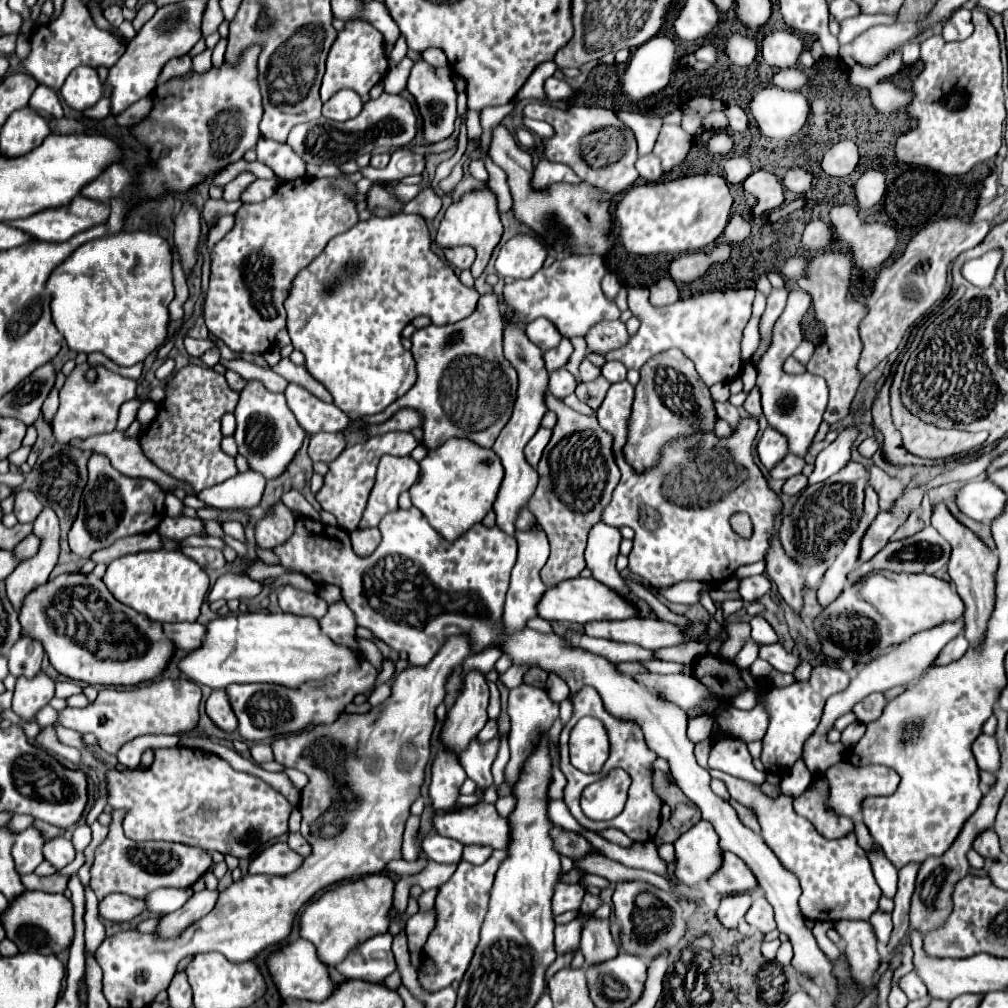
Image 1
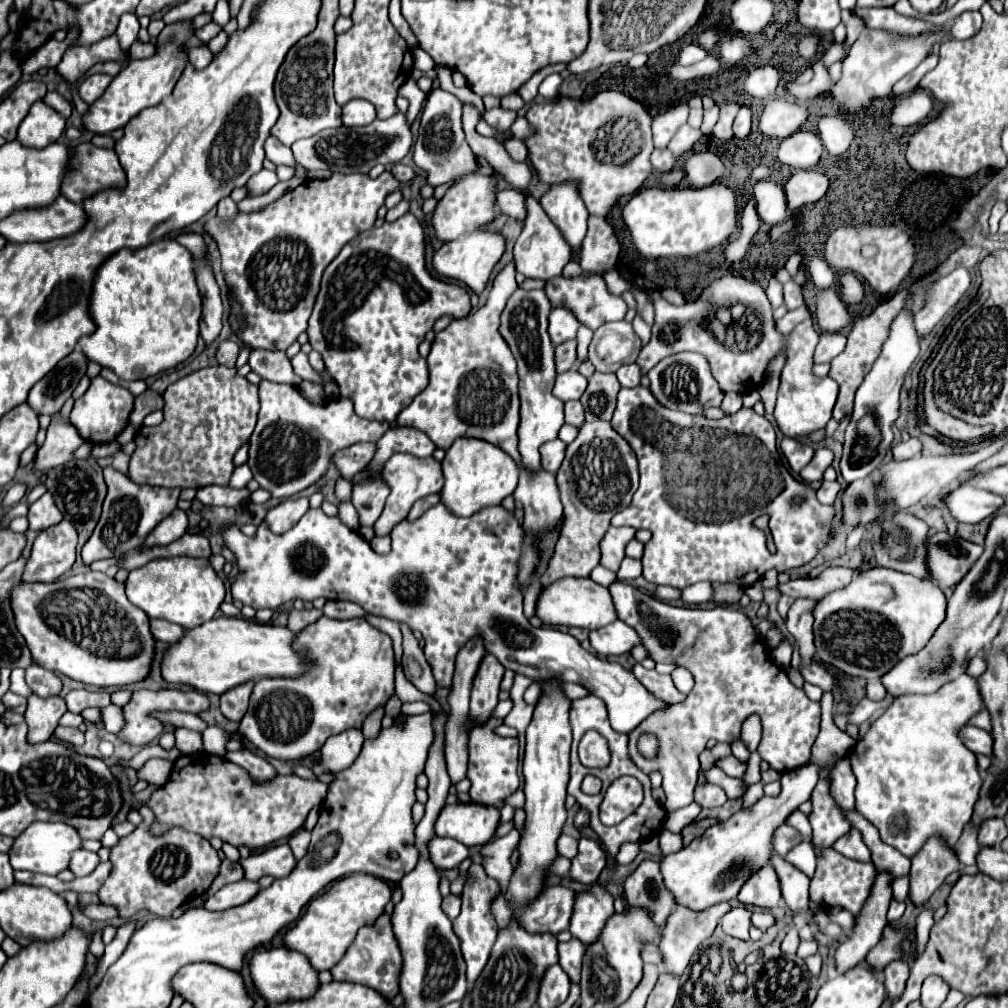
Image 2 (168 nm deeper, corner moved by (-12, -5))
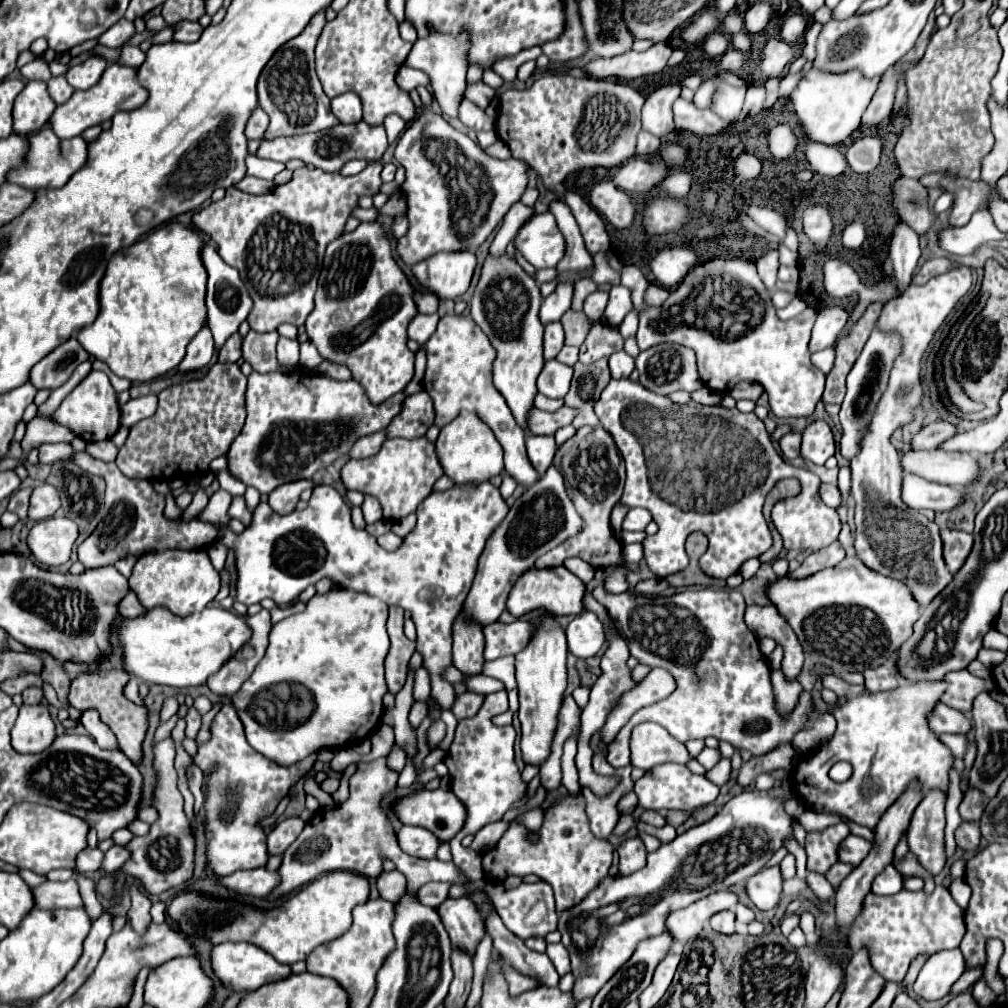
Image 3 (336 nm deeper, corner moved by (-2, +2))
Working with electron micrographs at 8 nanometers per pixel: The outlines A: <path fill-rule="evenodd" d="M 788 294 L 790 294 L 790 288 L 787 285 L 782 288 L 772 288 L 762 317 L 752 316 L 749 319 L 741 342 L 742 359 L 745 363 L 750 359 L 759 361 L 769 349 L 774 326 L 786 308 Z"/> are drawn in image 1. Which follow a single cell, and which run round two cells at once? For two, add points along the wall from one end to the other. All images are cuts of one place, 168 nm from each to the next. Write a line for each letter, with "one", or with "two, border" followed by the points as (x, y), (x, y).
A: two, border (761, 317), (758, 325), (759, 342), (752, 354), (752, 358)

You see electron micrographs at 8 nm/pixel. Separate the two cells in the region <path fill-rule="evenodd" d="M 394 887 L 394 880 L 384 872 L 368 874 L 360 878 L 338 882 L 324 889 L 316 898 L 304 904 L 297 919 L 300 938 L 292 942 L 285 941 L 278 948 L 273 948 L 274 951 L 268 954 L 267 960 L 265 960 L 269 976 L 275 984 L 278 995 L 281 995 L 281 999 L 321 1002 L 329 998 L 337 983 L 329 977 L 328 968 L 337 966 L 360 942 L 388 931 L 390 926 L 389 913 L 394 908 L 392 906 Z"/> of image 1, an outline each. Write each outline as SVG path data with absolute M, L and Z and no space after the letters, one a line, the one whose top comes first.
M382 872L344 880L324 889L302 907L297 919L299 936L313 944L322 964L337 966L360 942L388 931L394 887L394 880Z
M300 937L292 942L285 941L278 948L273 949L274 951L268 954L265 964L267 970L269 970L269 976L275 984L275 989L277 989L278 995L281 995L282 1000L298 999L321 1002L329 998L337 983L329 977L329 967L318 960L313 944Z

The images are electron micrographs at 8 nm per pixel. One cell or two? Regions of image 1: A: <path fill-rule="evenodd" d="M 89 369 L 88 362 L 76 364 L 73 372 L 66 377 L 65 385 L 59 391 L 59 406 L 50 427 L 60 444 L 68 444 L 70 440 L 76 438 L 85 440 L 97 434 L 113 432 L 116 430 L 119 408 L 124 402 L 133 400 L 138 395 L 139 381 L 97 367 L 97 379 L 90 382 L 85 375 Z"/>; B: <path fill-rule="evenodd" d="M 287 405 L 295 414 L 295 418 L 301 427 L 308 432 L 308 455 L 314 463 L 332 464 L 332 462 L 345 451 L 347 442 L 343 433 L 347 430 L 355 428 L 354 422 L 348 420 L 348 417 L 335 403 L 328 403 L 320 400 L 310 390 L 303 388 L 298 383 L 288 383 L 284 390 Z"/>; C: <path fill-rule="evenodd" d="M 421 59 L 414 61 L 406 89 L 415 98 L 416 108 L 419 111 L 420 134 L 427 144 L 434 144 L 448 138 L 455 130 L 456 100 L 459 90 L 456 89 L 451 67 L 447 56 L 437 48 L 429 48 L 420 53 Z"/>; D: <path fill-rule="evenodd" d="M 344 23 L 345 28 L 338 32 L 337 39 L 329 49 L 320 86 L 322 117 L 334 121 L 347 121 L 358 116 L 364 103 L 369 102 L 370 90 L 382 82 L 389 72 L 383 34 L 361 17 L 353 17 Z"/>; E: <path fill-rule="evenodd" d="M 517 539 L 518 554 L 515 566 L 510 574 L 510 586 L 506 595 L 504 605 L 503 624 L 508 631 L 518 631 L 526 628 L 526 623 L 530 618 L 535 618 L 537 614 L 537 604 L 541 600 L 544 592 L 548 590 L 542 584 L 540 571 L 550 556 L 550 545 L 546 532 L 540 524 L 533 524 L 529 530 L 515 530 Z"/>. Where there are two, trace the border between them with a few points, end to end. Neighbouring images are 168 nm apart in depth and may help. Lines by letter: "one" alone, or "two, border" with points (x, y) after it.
A: one
B: two, border (342, 433), (340, 431), (318, 431), (308, 436)
C: two, border (421, 59), (435, 67), (447, 65)
D: two, border (323, 103), (343, 88), (352, 89), (363, 103)
E: one

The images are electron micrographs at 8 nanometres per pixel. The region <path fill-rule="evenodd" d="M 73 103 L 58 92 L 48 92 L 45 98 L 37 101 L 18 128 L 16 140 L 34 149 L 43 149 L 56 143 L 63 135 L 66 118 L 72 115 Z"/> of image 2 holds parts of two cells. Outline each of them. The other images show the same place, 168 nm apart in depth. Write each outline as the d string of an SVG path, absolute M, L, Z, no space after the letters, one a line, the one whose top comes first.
M48 92L42 101L48 107L52 107L56 113L60 113L64 118L69 118L74 110L73 103L65 99L58 92Z
M42 100L37 101L19 125L16 140L24 147L43 149L60 139L66 130L65 122L66 118L60 113L56 113Z

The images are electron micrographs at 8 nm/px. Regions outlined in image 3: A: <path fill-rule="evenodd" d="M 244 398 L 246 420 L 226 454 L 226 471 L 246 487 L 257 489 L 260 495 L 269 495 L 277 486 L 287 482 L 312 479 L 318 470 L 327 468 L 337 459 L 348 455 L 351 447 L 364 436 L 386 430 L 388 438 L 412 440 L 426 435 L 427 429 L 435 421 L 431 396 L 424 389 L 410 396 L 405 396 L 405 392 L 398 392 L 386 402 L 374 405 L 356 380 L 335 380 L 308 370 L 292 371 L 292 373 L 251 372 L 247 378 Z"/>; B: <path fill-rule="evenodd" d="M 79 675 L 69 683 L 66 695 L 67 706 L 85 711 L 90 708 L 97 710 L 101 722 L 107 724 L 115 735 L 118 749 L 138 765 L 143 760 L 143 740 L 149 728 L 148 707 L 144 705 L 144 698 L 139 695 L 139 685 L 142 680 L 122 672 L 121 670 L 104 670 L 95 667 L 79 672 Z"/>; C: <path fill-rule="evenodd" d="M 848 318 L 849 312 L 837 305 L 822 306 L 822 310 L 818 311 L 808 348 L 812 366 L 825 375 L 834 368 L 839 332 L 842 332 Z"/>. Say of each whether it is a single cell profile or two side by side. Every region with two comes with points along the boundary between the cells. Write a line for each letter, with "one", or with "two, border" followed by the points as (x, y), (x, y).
A: two, border (407, 396), (403, 400), (400, 412), (388, 424), (386, 429)
B: two, border (132, 677), (124, 686), (123, 694), (131, 701), (143, 705)
C: two, border (837, 340), (822, 349), (810, 353)

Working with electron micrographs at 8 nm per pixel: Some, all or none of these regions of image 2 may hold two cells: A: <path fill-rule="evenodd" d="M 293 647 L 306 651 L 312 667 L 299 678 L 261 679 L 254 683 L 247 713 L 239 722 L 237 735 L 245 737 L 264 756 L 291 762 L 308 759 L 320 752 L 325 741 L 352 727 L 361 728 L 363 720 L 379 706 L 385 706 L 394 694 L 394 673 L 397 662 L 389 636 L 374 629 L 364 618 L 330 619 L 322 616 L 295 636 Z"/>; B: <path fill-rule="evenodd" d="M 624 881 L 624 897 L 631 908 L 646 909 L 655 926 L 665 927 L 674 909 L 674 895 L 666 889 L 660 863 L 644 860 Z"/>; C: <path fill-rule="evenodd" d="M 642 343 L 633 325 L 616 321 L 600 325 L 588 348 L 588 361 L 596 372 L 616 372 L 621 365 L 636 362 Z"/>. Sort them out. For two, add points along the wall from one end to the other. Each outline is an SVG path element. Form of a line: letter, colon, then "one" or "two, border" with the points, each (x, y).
A: one
B: one
C: one

